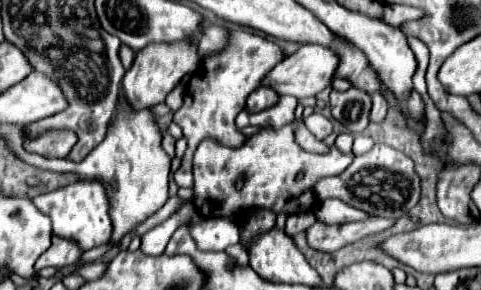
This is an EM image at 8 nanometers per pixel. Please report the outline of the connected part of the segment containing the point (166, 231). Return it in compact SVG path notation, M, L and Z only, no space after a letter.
M186 202L178 212L174 212L168 220L164 220L162 224L158 224L156 228L152 228L150 232L146 232L142 236L142 246L140 250L146 252L148 256L160 256L168 244L168 240L172 238L172 234L182 226L186 224L194 214L194 204L192 202Z

